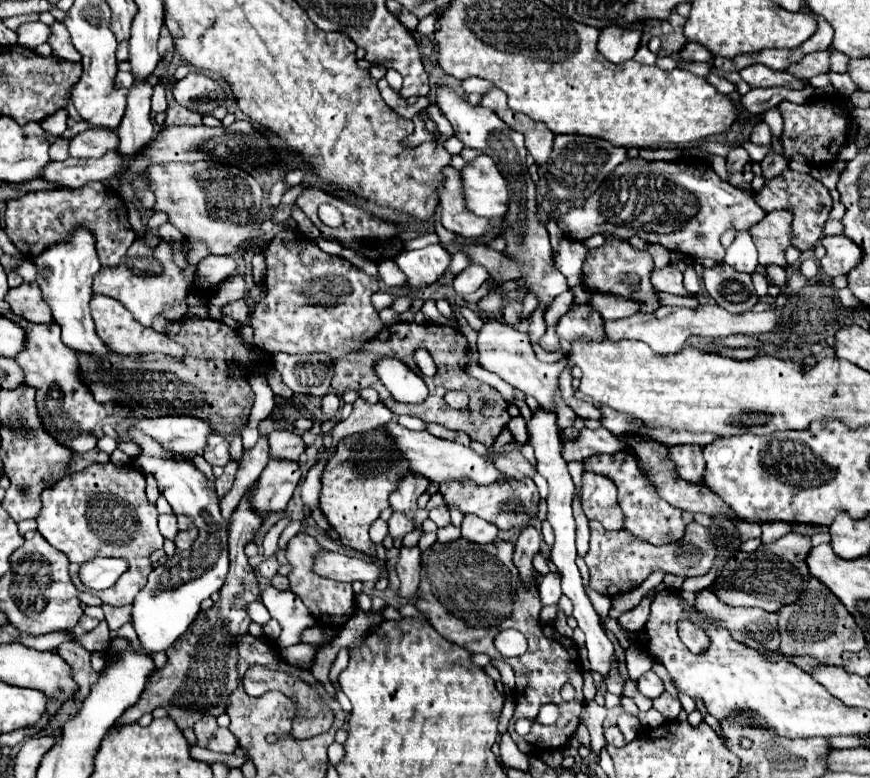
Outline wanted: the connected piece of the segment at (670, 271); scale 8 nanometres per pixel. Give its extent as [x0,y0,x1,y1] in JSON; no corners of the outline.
[650,265,688,295]

